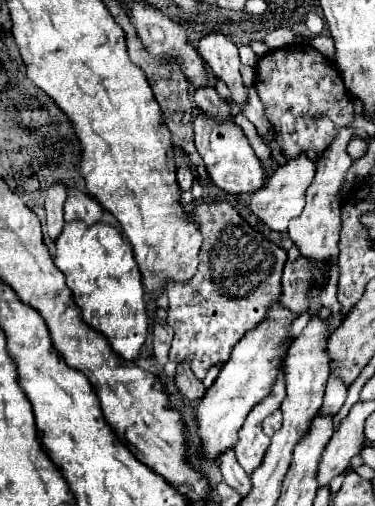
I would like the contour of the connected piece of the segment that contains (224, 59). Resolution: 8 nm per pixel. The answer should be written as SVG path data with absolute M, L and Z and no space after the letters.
M210 32L202 36L198 42L198 52L204 62L212 68L214 76L224 80L232 92L232 100L242 104L246 100L246 88L240 78L240 58L238 46L220 32Z

